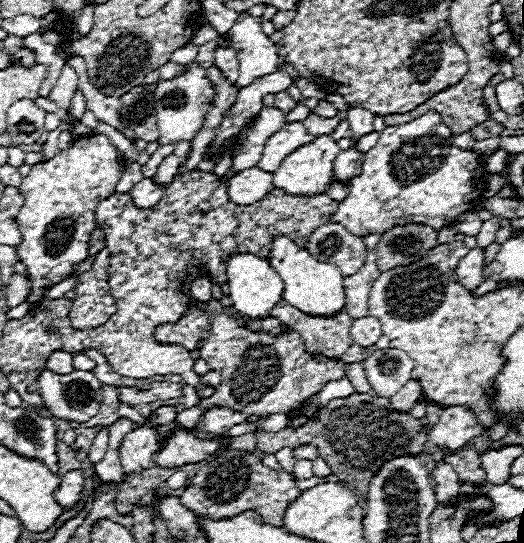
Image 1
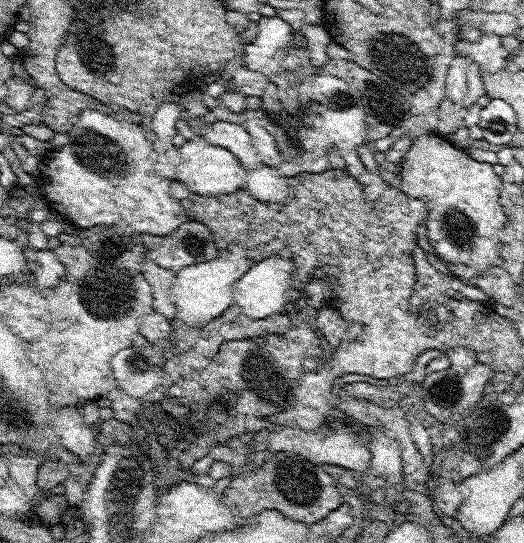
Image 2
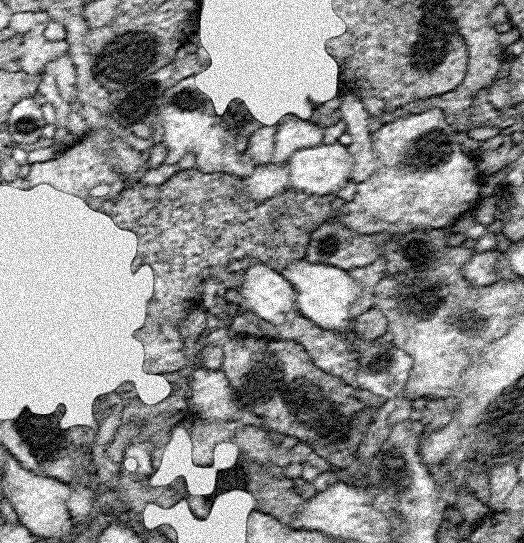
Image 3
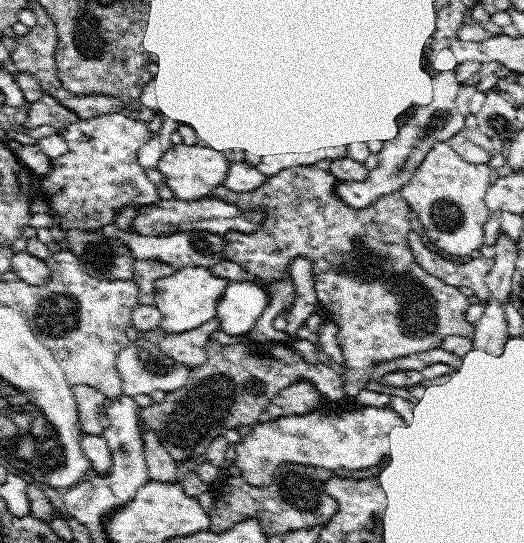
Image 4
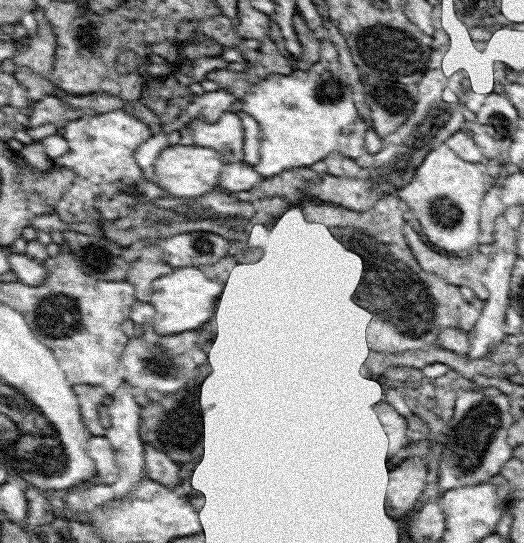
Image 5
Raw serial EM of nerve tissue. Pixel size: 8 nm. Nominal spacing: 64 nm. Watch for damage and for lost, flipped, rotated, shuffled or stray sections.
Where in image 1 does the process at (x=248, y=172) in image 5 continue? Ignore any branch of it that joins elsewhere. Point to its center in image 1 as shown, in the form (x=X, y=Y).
(x=252, y=184)

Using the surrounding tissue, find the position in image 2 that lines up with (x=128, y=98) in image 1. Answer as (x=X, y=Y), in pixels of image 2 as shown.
(x=395, y=98)

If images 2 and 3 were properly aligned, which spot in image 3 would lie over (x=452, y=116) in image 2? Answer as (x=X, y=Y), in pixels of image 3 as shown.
(x=71, y=116)

